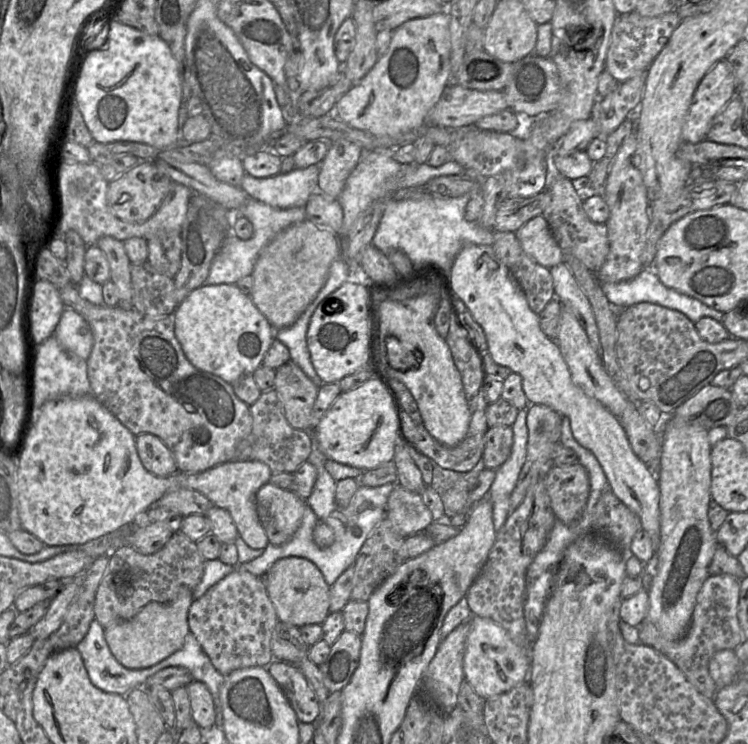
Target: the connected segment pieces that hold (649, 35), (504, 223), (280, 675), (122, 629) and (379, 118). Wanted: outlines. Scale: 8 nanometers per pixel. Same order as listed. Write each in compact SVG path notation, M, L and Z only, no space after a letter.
M674 10L657 17L641 16L635 11L617 14L607 50L605 69L619 83L647 71L681 21Z
M547 190L529 198L507 198L499 206L494 231L516 232L526 222L536 216L542 216L551 202Z
M273 660L267 669L296 712L298 721L317 724L322 704L303 673L295 665L279 660Z
M181 587L173 602L150 602L131 619L105 628L105 640L115 659L126 668L144 669L181 649L190 632L188 611L193 603L192 592L187 587Z
M448 7L446 11L433 14L431 16L423 18L414 18L406 21L397 29L392 31L391 42L386 53L379 57L373 68L367 73L367 75L353 85L336 103L335 107L331 110L331 114L336 114L341 121L345 122L349 126L367 131L374 135L394 135L398 132L407 132L412 129L421 128L427 123L427 116L435 104L438 102L444 88L447 86L449 74L450 74L450 52L451 52L451 40L450 40L450 16L448 14Z

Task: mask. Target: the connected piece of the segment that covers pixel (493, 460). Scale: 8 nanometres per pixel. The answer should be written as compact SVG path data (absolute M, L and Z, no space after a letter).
M503 425L490 427L485 434L482 456L485 467L498 469L510 457L513 440L512 427Z

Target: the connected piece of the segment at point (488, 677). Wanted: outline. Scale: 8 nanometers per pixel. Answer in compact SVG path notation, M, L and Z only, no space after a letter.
M471 616L463 672L465 680L475 693L484 700L508 692L528 680L531 668L526 652L517 646L504 628L488 618Z

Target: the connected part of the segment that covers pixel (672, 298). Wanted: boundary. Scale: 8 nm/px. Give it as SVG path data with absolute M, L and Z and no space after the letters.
M643 269L636 277L631 280L622 281L619 283L600 283L601 288L607 299L613 307L626 308L637 303L646 302L658 304L666 308L677 310L683 313L693 323L704 317L709 317L719 322L722 321L724 313L716 309L708 307L698 299L687 296L676 290L665 286L655 273L654 269Z

